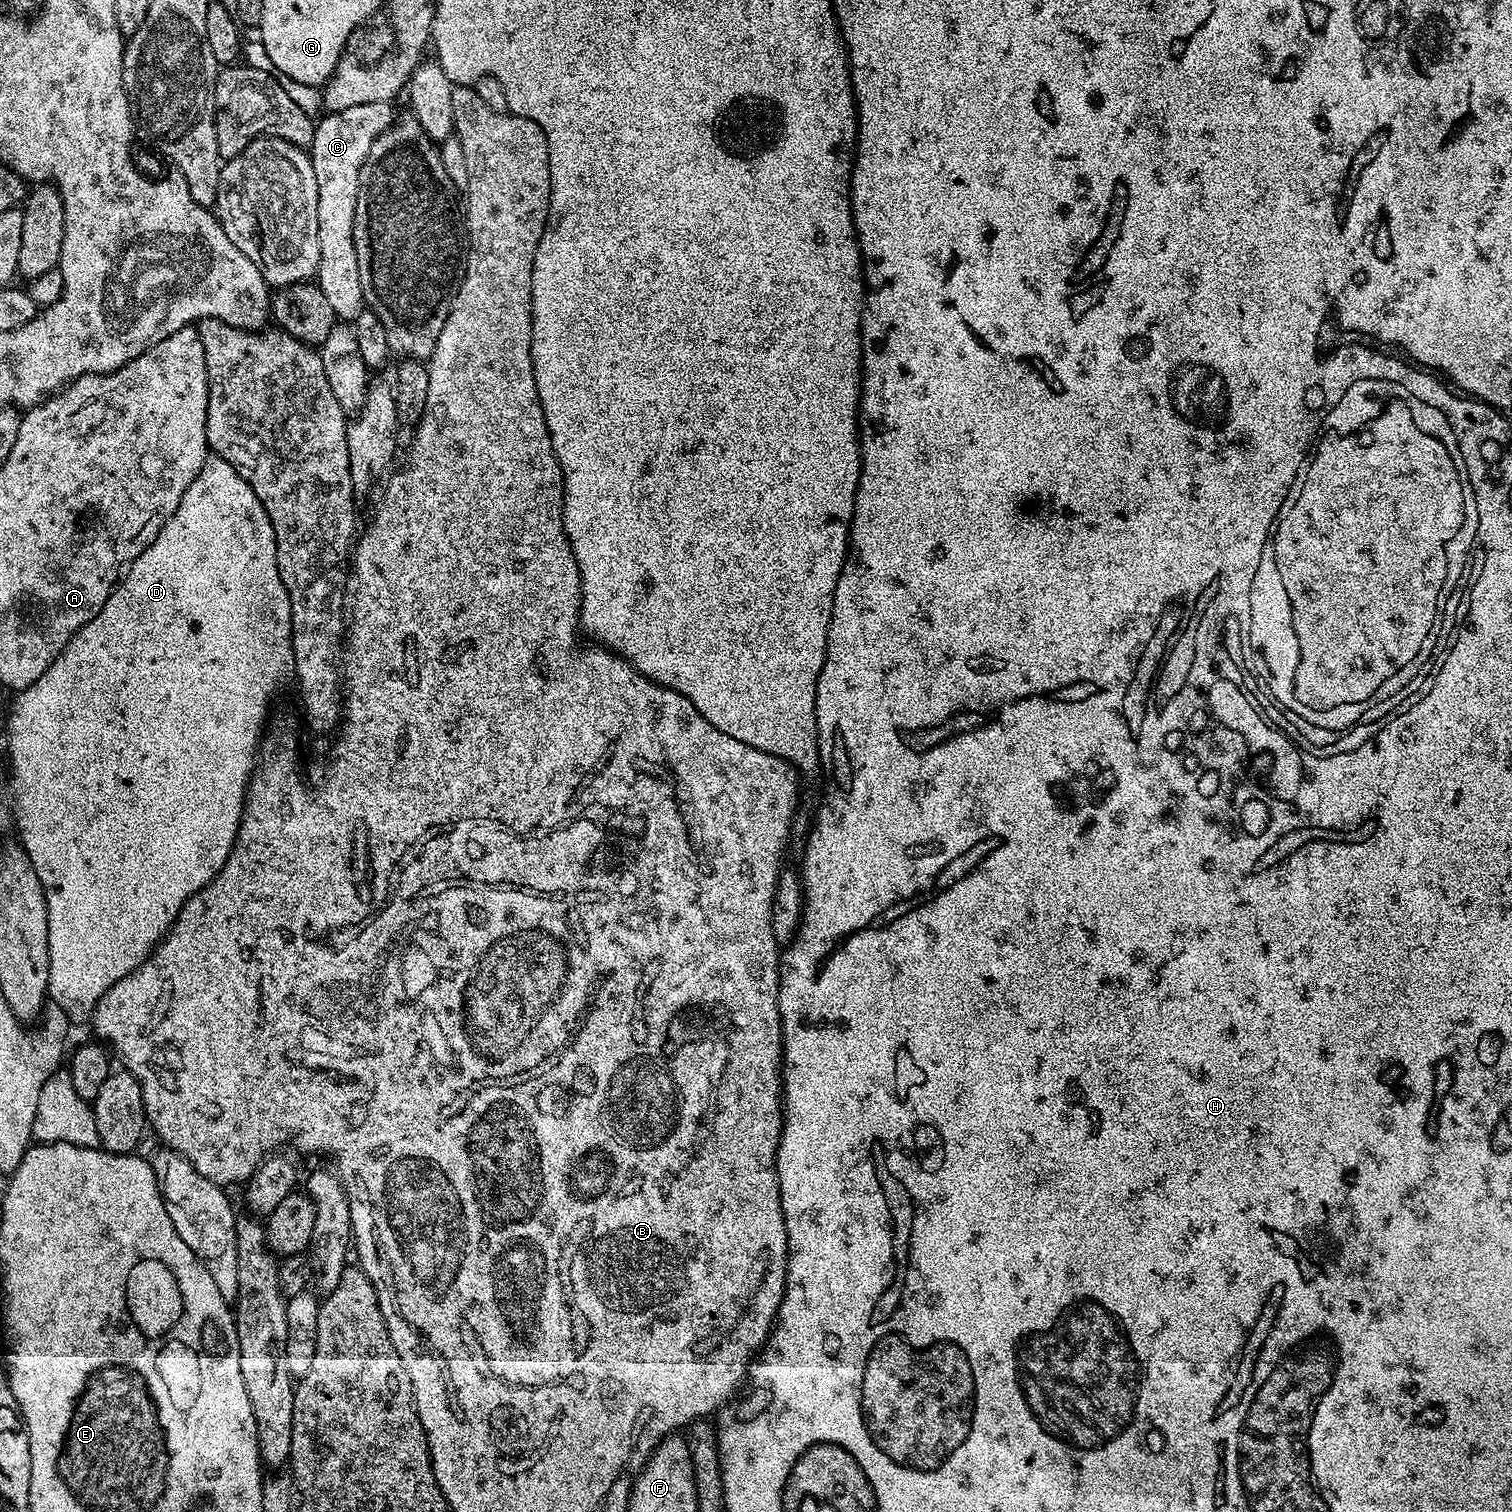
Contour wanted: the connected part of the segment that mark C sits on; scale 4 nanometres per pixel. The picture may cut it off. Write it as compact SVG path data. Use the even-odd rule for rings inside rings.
M350 106L350 109L352 112L344 111L340 120L329 120L324 116L316 124L310 145L318 196L332 196L332 200L336 200L336 204L332 204L332 212L318 212L318 220L324 220L324 244L328 244L328 252L332 252L332 256L324 256L324 286L321 290L326 294L337 319L344 322L354 320L364 308L362 286L356 288L356 276L336 268L336 260L348 260L348 264L352 264L354 242L348 244L348 224L354 226L356 211L352 209L352 188L358 190L358 174L362 170L360 148L364 148L364 144L372 144L376 128L380 128L380 120L388 120L388 112L384 112L384 108ZM360 128L364 128L364 136L356 136Z

